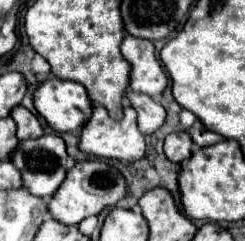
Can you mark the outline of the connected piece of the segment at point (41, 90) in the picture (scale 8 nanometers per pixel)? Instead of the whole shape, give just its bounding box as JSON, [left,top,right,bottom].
[34,78,92,132]

